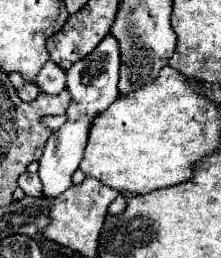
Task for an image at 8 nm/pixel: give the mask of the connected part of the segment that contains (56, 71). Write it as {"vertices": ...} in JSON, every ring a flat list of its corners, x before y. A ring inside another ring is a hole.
{"vertices":[[51,60,41,68,41,72,35,78,35,84,41,88,41,92,45,94,59,94,61,90,65,90,65,72,55,66]]}

